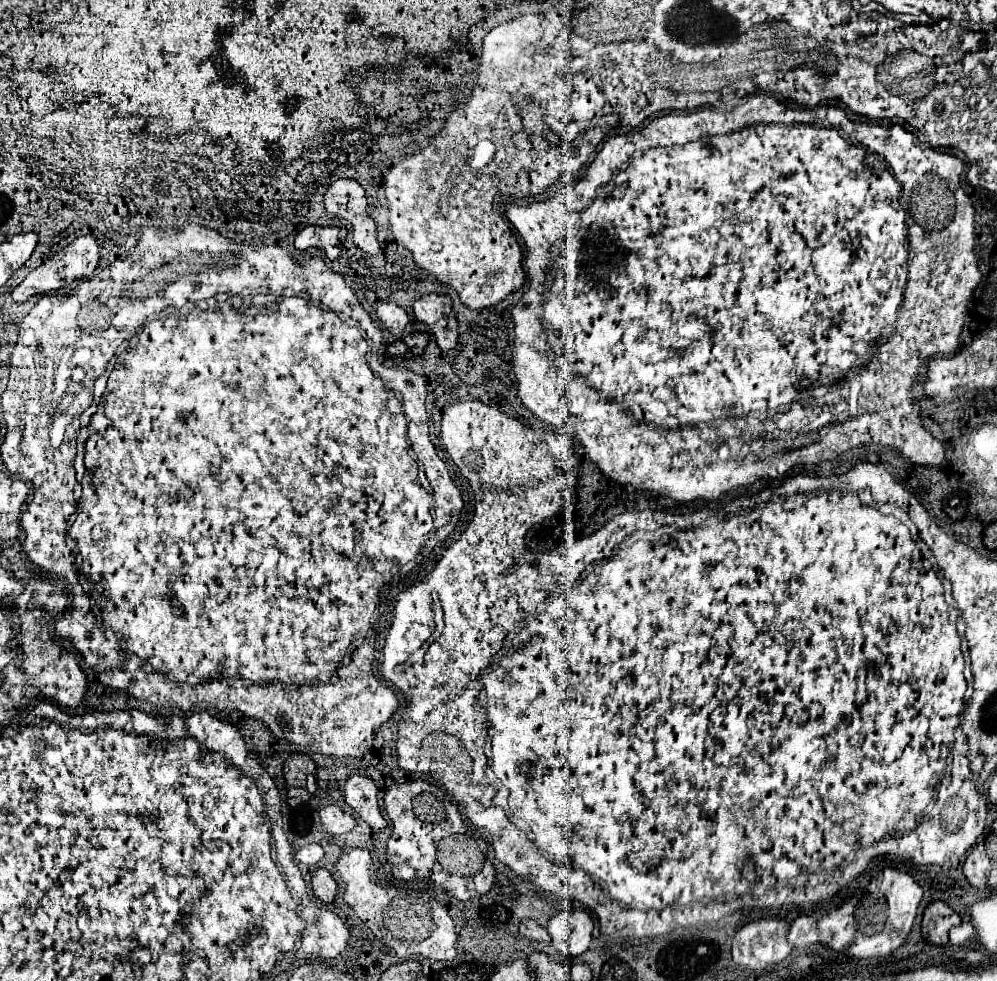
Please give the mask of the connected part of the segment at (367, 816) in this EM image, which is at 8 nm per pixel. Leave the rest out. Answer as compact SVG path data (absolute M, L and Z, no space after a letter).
M350 775L344 785L344 799L374 831L384 829L388 823L384 821L378 807L378 787L372 779L362 775Z

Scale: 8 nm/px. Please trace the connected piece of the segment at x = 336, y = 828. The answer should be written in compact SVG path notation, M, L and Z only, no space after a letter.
M326 805L320 809L320 821L324 825L324 829L330 835L342 835L354 829L356 821L350 813L346 813L344 809L340 809L338 805Z

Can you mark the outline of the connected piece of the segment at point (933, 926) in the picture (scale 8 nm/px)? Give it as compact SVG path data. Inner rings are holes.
M934 901L926 907L922 917L922 935L928 945L948 945L948 933L960 925L962 919L946 903Z

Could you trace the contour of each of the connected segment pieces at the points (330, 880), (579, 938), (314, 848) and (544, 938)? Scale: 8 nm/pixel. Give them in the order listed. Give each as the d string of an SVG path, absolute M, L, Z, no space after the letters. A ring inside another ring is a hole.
M314 869L312 871L312 893L324 901L324 903L332 903L334 895L336 895L336 881L334 877L326 871L326 869Z
M570 911L570 957L578 957L582 955L592 941L592 917L586 911Z
M310 843L310 845L302 847L302 849L296 853L296 861L314 867L314 865L322 859L322 855L324 855L324 849L322 849L318 843Z
M522 921L520 923L520 933L532 941L540 941L540 943L550 943L550 935L546 933L544 927L540 927L534 921Z

